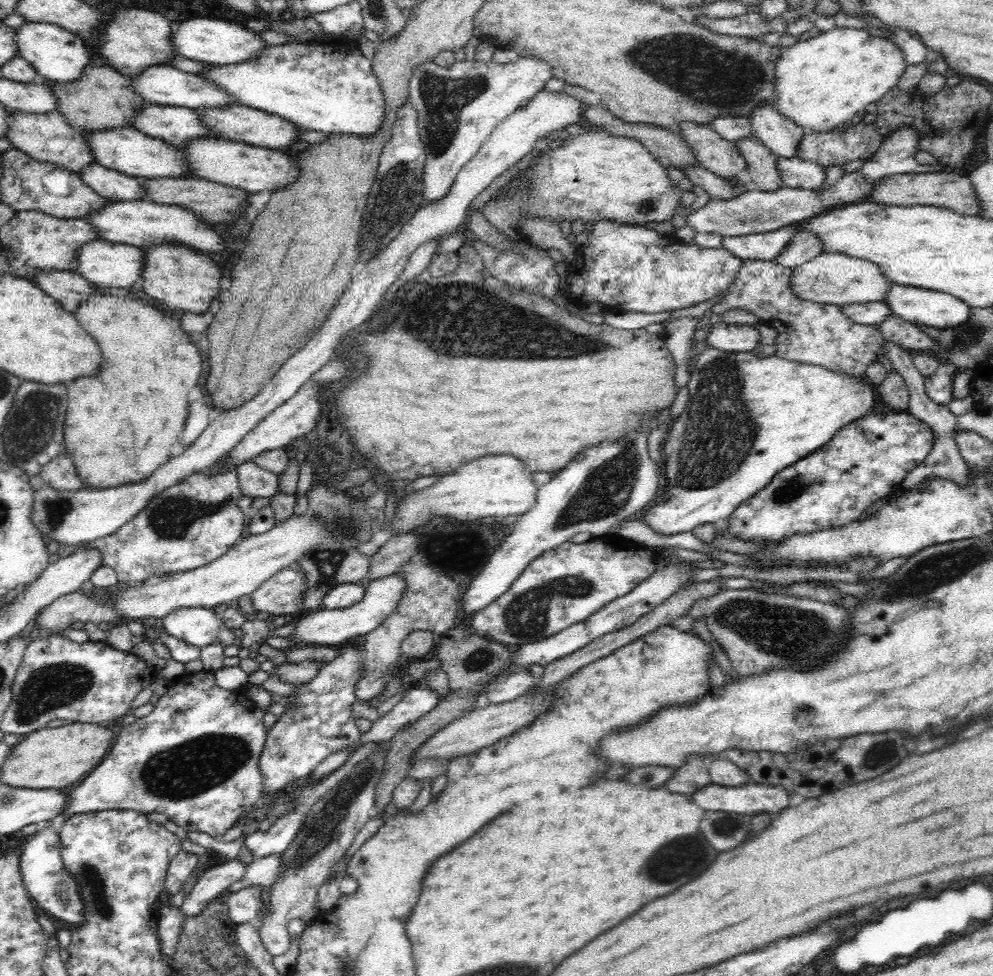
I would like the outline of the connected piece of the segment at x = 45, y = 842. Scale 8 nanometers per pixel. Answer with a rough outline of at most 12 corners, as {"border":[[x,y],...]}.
{"border":[[50,821],[20,833],[18,869],[28,896],[54,918],[86,920]]}

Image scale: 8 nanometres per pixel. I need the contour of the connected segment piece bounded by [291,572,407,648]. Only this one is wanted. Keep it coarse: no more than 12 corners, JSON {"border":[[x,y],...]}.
{"border":[[402,572],[364,583],[348,608],[317,608],[296,625],[297,646],[337,648],[396,614]]}

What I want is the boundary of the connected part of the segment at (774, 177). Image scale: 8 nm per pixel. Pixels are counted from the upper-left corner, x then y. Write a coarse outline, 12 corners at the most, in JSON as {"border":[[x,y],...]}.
{"border":[[756,136],[735,141],[760,191],[780,189],[776,155]]}

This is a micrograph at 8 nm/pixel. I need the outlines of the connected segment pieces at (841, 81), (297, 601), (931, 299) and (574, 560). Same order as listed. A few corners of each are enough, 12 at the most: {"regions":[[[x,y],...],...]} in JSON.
{"regions":[[[841,27],[783,49],[772,105],[805,133],[840,131],[907,66]],[[282,569],[252,594],[275,617],[301,613],[306,575]],[[890,284],[890,314],[916,326],[950,328],[970,308],[946,293]],[[613,533],[524,566],[470,628],[550,638],[655,574],[659,550]]]}

